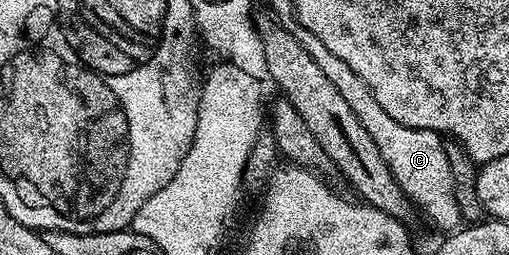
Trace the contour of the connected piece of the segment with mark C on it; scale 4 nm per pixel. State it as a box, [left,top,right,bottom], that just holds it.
[298,34,462,234]

